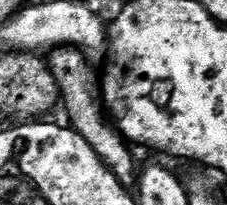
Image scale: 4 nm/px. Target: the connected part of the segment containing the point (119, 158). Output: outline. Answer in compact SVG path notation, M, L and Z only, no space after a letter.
M61 46L53 49L49 56L47 57L47 64L50 68L50 73L53 78L56 79L56 86L58 88L59 101L62 110L65 110L69 120L69 125L71 128L78 132L82 138L90 146L92 150L96 151L98 157L106 164L107 168L114 173L122 184L127 186L132 186L137 183L138 177L138 165L136 166L134 162L134 156L130 152L131 147L129 143L125 140L120 132L109 122L107 115L104 111L103 103L100 99L100 82L98 77L96 78L89 62L86 60L87 55L79 48L72 46Z

